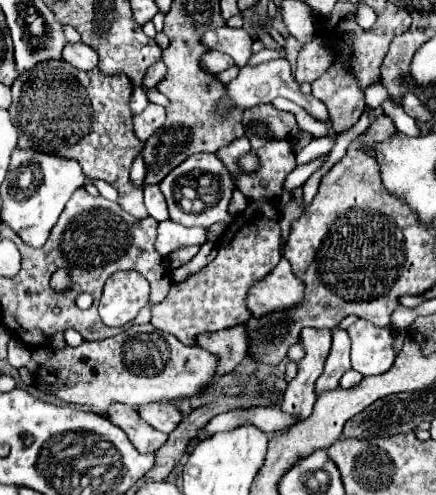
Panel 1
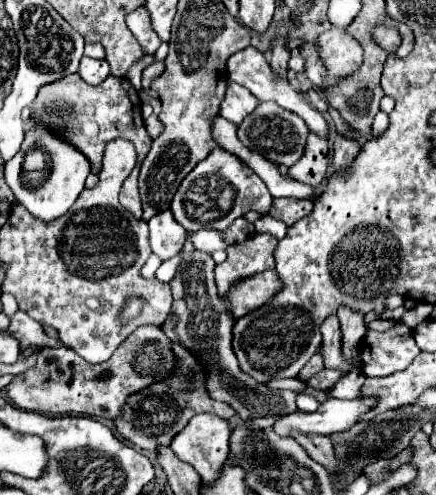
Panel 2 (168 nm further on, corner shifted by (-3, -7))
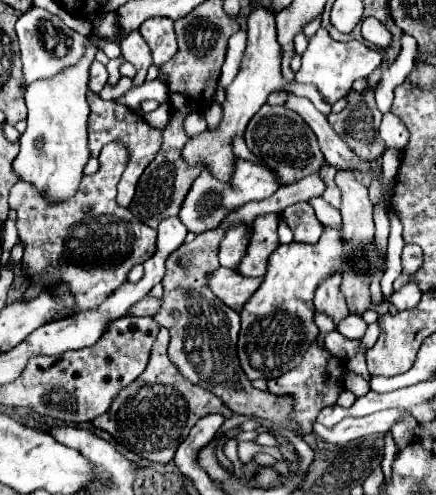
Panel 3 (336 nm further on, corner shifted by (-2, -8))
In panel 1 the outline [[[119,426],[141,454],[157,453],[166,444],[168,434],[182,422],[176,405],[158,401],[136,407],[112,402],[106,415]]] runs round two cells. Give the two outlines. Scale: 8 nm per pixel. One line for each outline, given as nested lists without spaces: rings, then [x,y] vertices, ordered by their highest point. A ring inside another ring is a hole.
[[[158,401],[150,404],[140,404],[136,406],[136,411],[142,420],[166,435],[170,434],[182,422],[180,410],[176,405],[169,402]]]
[[[112,402],[106,417],[127,434],[131,444],[141,454],[157,453],[166,444],[168,435],[142,420],[134,406]]]

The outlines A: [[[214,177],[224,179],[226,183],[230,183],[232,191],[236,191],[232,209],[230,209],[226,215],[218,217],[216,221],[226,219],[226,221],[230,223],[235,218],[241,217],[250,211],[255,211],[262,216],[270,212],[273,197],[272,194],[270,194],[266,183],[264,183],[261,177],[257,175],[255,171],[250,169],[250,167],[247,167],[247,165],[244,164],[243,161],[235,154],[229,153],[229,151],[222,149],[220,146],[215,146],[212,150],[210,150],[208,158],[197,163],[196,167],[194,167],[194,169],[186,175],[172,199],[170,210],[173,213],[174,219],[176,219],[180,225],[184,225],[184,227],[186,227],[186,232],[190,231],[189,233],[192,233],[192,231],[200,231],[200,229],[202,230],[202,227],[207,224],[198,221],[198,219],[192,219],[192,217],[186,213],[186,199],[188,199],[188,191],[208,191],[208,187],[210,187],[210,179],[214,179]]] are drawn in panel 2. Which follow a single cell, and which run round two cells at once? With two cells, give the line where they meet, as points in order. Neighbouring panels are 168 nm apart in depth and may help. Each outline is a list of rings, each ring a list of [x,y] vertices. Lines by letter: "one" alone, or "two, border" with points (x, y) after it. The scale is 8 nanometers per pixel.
A: one

